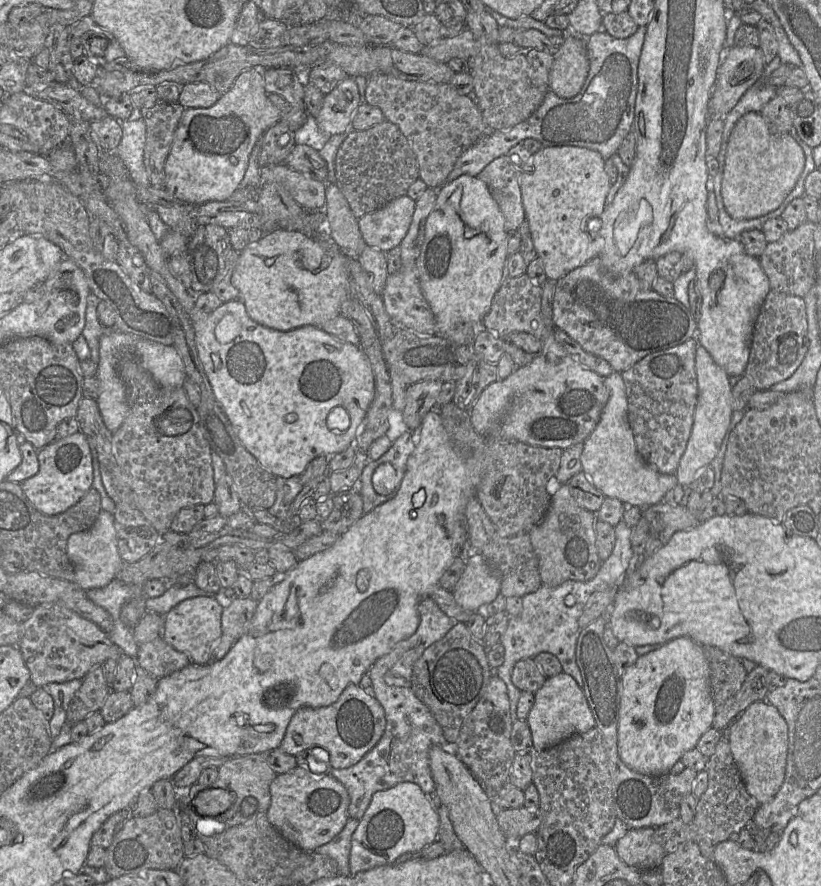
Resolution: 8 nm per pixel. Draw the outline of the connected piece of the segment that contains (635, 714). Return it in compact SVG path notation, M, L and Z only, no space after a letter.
M687 637L670 640L657 649L638 656L622 676L618 721L620 759L640 774L651 777L666 775L685 752L696 747L699 738L712 726L714 715L709 665L702 646Z

